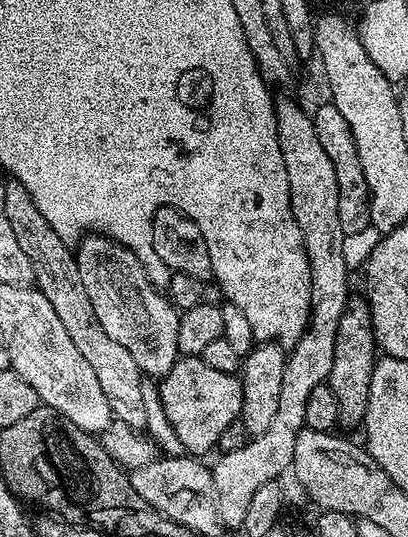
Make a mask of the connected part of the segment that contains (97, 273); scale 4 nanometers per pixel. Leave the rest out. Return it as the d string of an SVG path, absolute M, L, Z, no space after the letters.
M101 235L83 236L77 242L76 256L84 291L88 291L100 327L132 354L136 367L147 378L168 375L180 356L176 343L180 313L171 305L169 296L150 282L141 259L123 242Z

